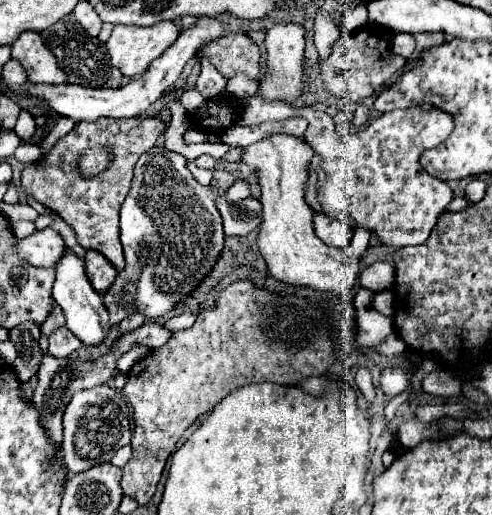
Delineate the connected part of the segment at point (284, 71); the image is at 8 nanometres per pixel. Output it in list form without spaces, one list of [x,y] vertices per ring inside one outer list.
[[[293,21],[275,23],[265,33],[267,59],[263,67],[263,77],[259,79],[257,97],[263,101],[285,101],[293,105],[305,89],[303,61],[305,61],[305,29]]]

